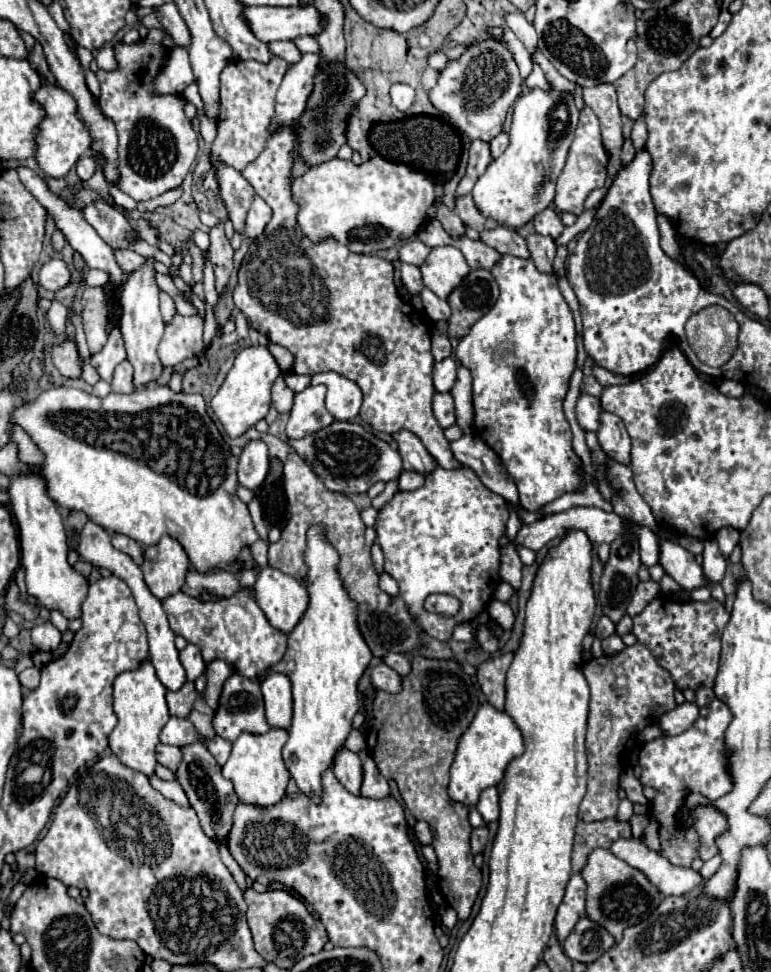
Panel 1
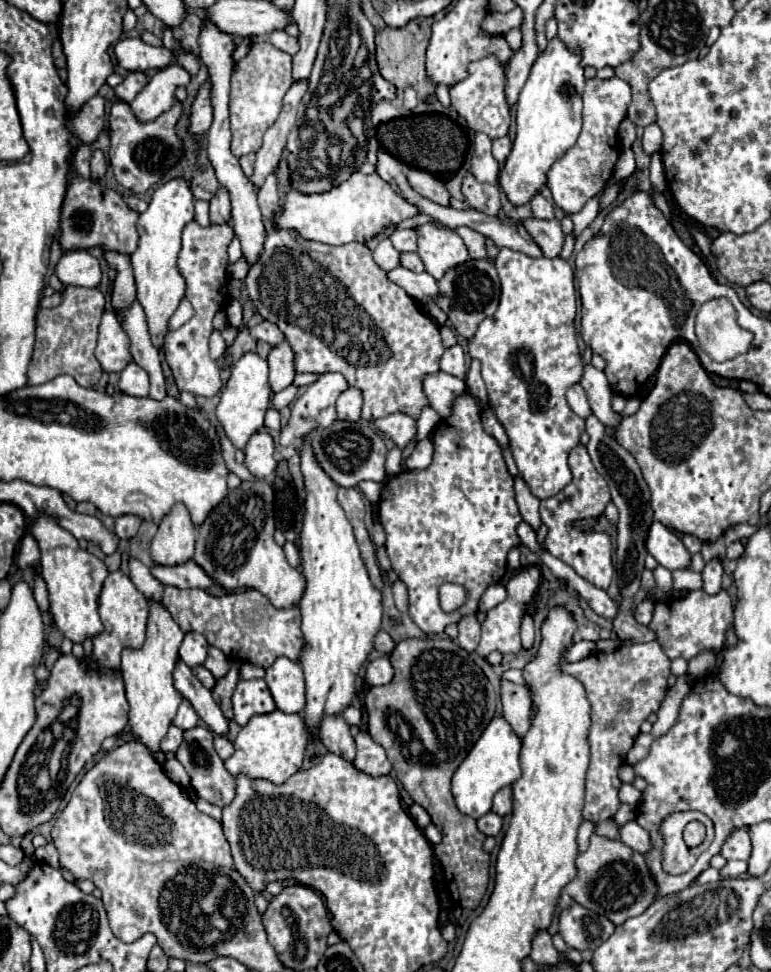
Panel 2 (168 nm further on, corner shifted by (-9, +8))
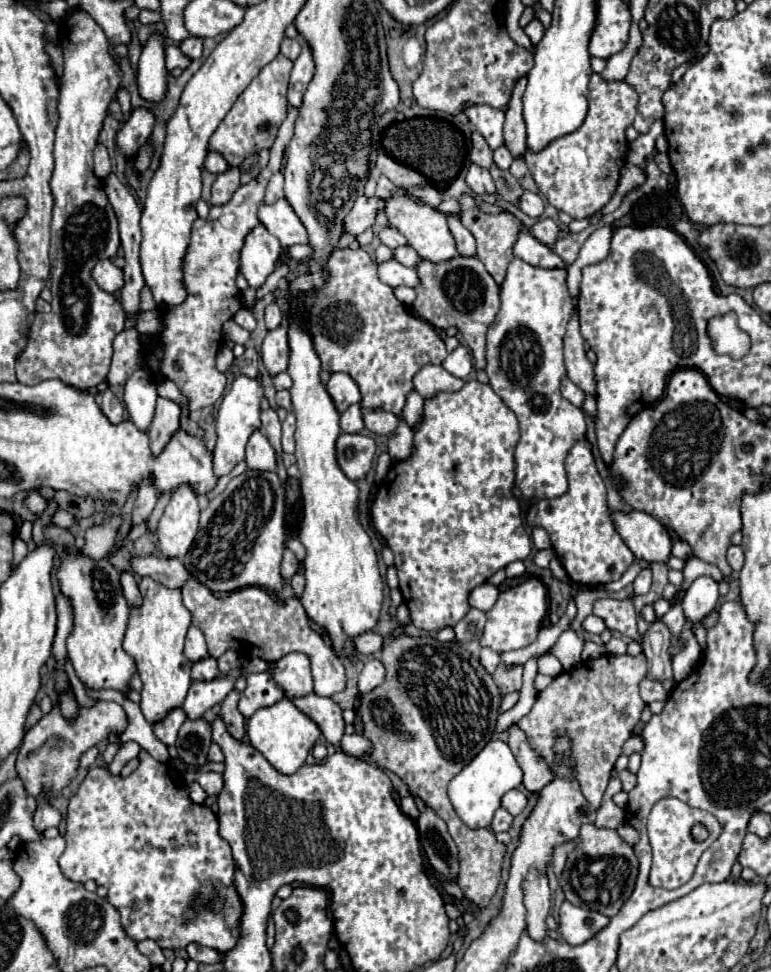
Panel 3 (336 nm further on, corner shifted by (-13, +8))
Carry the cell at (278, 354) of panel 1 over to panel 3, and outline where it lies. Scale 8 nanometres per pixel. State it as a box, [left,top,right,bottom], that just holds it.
[265,302,283,330]

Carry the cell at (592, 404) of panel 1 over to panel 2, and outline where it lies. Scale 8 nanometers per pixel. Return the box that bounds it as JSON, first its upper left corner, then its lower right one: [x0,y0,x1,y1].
[565,384,591,418]

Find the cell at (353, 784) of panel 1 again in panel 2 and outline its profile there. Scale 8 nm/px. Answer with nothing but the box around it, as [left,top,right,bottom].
[317,714,355,762]

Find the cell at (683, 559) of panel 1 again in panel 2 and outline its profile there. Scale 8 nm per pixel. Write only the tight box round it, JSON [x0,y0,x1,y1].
[645,520,691,570]

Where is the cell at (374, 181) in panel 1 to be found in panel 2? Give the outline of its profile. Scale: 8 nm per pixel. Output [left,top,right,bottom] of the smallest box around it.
[275,172,417,244]

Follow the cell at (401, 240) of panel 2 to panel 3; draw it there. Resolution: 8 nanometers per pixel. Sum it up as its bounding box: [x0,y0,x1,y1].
[379,228,407,248]

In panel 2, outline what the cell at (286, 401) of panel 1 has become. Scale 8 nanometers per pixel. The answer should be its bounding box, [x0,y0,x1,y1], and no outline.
[267,340,295,392]

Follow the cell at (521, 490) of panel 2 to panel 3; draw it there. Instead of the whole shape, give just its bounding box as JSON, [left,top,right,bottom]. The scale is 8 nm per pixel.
[531,528,551,550]

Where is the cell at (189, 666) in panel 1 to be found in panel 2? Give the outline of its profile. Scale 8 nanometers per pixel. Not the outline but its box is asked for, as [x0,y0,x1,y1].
[179,632,209,668]

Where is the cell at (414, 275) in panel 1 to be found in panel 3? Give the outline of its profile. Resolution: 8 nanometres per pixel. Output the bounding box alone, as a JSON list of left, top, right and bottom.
[395,246,421,268]

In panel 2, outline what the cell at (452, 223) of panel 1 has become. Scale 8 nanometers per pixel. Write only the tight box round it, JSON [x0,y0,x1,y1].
[405,170,449,206]

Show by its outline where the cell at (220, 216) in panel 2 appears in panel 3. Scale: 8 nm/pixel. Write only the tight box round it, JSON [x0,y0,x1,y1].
[211,168,241,206]

